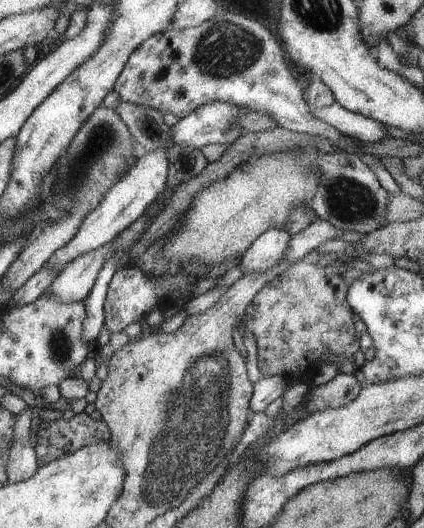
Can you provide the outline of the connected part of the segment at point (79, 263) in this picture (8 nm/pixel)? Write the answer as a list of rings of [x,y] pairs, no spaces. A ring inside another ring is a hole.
[[[113,240],[107,242],[102,248],[91,250],[69,262],[59,272],[59,276],[53,280],[53,284],[46,290],[46,294],[51,292],[61,302],[85,301],[95,286],[105,260],[111,256],[111,244],[113,244]]]

